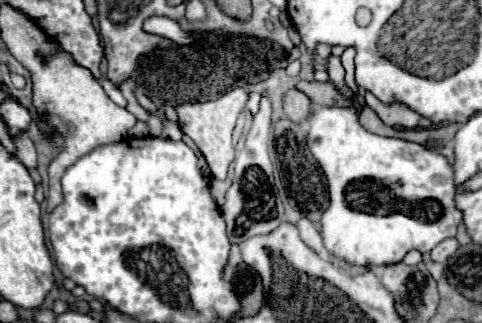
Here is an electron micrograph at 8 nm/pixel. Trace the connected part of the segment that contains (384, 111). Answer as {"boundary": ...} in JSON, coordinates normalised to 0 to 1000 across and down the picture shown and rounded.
{"boundary":[[[755,288],[755,307],[759,307],[763,331],[772,331],[801,387],[834,393],[834,399],[863,399],[867,393],[871,356],[859,350],[846,325],[834,325],[834,319],[805,325],[805,319],[784,313],[772,288]]]}

